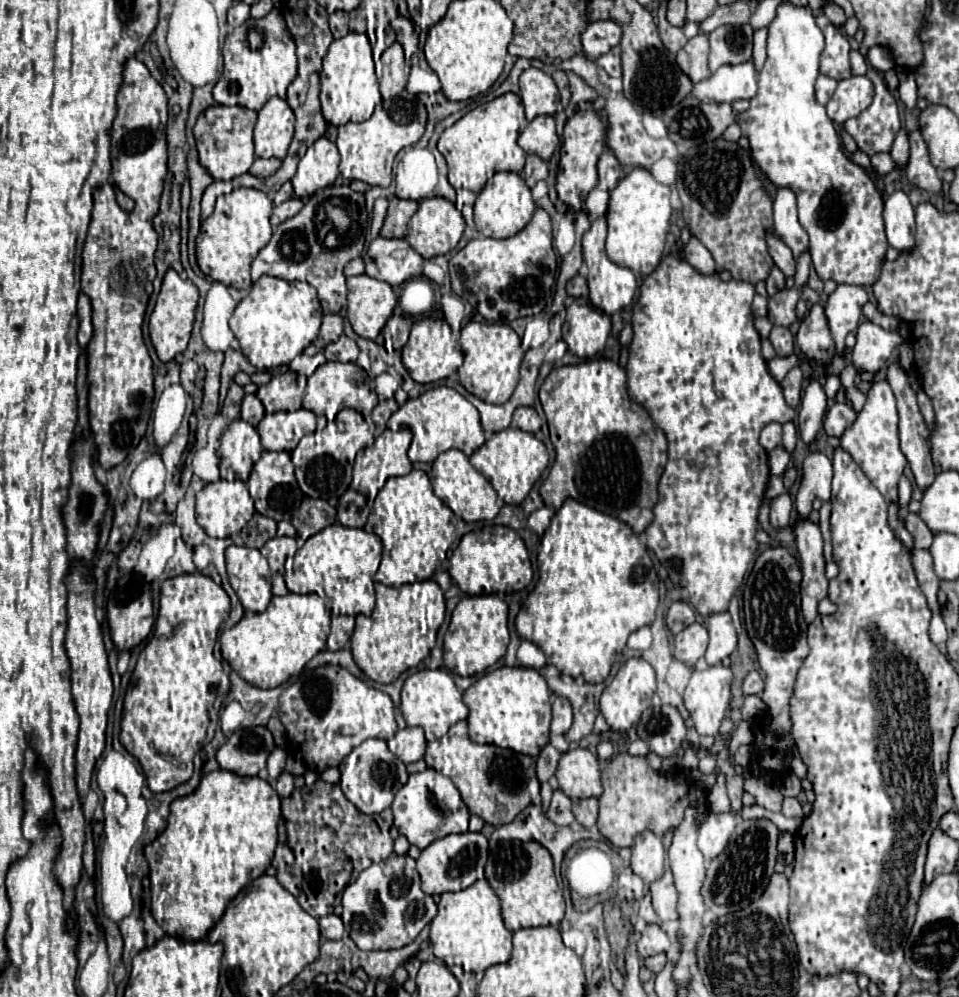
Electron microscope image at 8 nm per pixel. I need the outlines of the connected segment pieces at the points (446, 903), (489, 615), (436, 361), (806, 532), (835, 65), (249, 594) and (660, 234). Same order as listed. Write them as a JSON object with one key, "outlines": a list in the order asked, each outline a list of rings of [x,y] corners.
{"outlines":[[[[484,878],[466,890],[442,894],[438,902],[438,914],[430,922],[430,944],[436,958],[448,962],[450,966],[462,966],[478,980],[486,968],[510,960],[512,932],[506,930],[500,914],[500,900]]],[[[494,594],[464,596],[452,612],[452,622],[444,636],[444,662],[460,676],[482,674],[488,666],[496,664],[508,648],[508,606]]],[[[420,318],[414,322],[410,340],[402,348],[402,364],[410,372],[412,380],[418,384],[430,384],[442,378],[448,378],[462,366],[462,348],[458,344],[459,336],[452,336],[450,326],[444,320]]],[[[808,518],[794,520],[794,534],[802,564],[802,614],[810,624],[818,616],[818,602],[828,596],[828,580],[824,576],[822,558],[822,534],[818,524],[810,522]]],[[[824,14],[816,18],[816,24],[826,36],[826,48],[820,54],[820,72],[832,76],[834,80],[850,78],[850,44],[846,34],[836,28]]],[[[228,546],[225,558],[230,584],[244,610],[264,612],[272,600],[272,574],[266,558],[248,546]]],[[[634,168],[626,178],[618,182],[614,190],[610,190],[610,202],[606,212],[608,258],[618,266],[634,270],[634,274],[652,274],[658,268],[664,252],[666,234],[670,228],[670,214],[670,188],[660,184],[646,168]]]]}

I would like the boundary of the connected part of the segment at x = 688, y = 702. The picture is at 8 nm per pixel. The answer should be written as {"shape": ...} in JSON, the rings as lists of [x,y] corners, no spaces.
{"shape":[[[716,664],[706,670],[694,670],[684,690],[684,706],[694,720],[700,736],[714,736],[730,702],[730,668]]]}

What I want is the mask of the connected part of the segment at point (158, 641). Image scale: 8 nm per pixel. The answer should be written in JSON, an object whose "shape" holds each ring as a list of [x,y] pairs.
{"shape":[[[200,572],[162,582],[154,634],[138,658],[126,690],[120,724],[120,742],[138,758],[154,794],[168,792],[190,780],[192,758],[202,748],[202,742],[209,743],[215,735],[221,707],[215,707],[214,700],[228,694],[230,679],[221,661],[214,657],[213,648],[220,624],[228,614],[228,594]]]}

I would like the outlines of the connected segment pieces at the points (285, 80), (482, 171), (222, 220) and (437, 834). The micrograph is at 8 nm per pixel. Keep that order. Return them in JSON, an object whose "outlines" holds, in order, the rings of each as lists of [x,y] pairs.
{"outlines":[[[[274,8],[260,20],[246,20],[224,40],[224,70],[214,86],[214,100],[224,106],[246,106],[260,110],[270,98],[286,98],[286,88],[296,78],[296,46],[286,30],[282,14]]],[[[502,94],[482,106],[476,106],[466,116],[462,116],[456,124],[446,128],[438,140],[438,150],[448,162],[450,168],[450,184],[458,188],[466,188],[472,192],[480,192],[486,180],[500,172],[520,172],[526,162],[526,152],[518,146],[518,134],[528,125],[524,118],[524,106],[518,94]]],[[[238,188],[218,198],[216,210],[202,222],[200,236],[196,240],[196,260],[200,270],[224,286],[234,286],[238,290],[250,288],[250,264],[272,236],[270,214],[272,200],[256,188]]],[[[426,768],[424,772],[416,772],[408,776],[406,786],[398,790],[392,802],[392,814],[394,814],[394,826],[398,828],[398,832],[406,836],[408,842],[418,846],[420,850],[424,850],[434,840],[444,838],[448,834],[468,832],[470,812],[462,802],[458,788],[452,784],[450,778],[442,776],[432,768]]]]}

